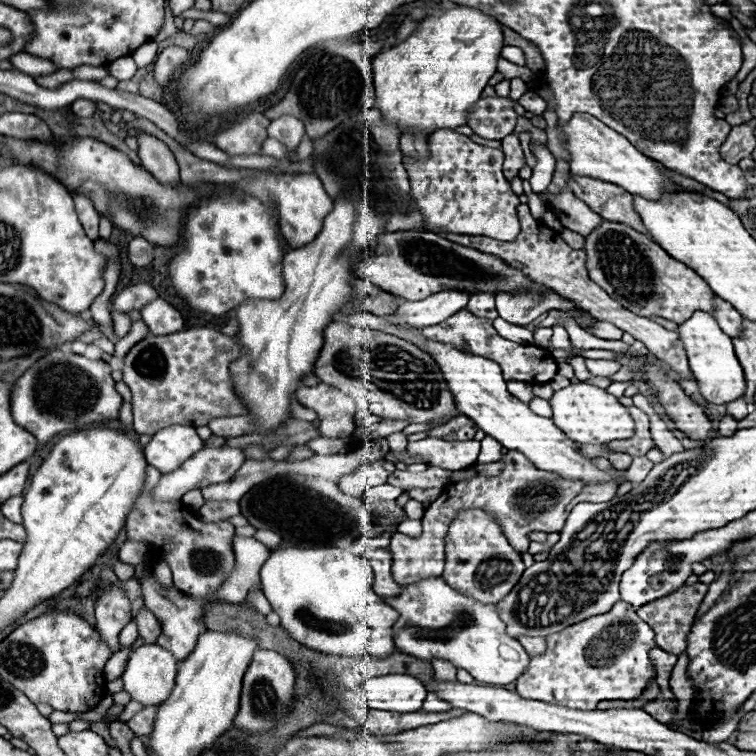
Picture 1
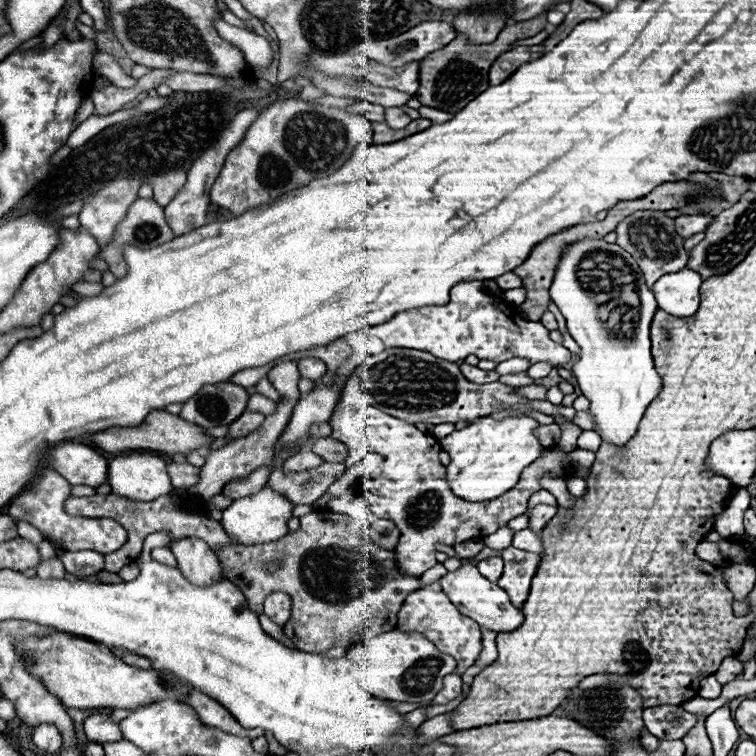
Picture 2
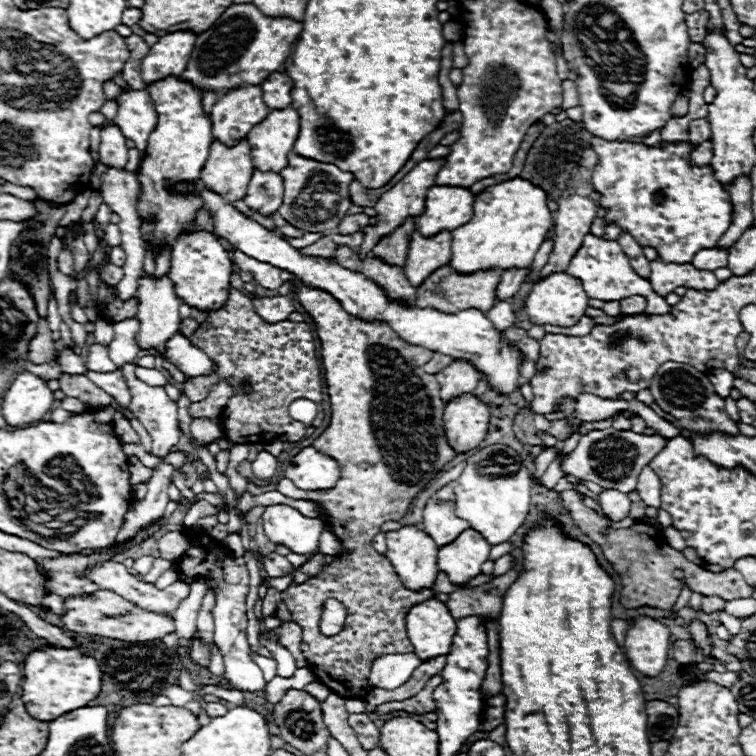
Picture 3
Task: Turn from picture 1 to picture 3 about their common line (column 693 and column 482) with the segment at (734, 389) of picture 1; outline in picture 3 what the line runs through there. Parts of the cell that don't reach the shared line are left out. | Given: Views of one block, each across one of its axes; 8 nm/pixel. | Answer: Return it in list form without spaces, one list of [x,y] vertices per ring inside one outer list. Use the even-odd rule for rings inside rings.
[[[198,186],[196,194],[204,200],[202,208],[212,218],[214,234],[228,240],[232,246],[236,246],[244,254],[250,254],[252,258],[258,258],[262,262],[270,262],[272,266],[280,266],[280,270],[288,270],[290,274],[298,276],[304,286],[326,290],[328,294],[338,298],[338,302],[342,302],[342,308],[348,314],[354,314],[356,318],[362,318],[366,322],[372,322],[372,320],[386,322],[402,340],[414,346],[422,346],[432,352],[448,354],[454,360],[456,358],[470,360],[488,378],[488,382],[500,392],[512,392],[516,386],[522,384],[522,378],[518,374],[518,362],[520,362],[518,348],[506,346],[502,334],[492,326],[492,322],[480,310],[462,310],[458,314],[444,314],[432,308],[420,308],[416,304],[392,302],[388,300],[386,292],[382,292],[382,288],[374,280],[364,278],[364,274],[352,272],[322,256],[300,254],[300,250],[292,248],[280,234],[260,226],[256,220],[234,210],[232,204],[228,204],[226,200],[222,200],[222,196],[210,190],[204,190]]]

